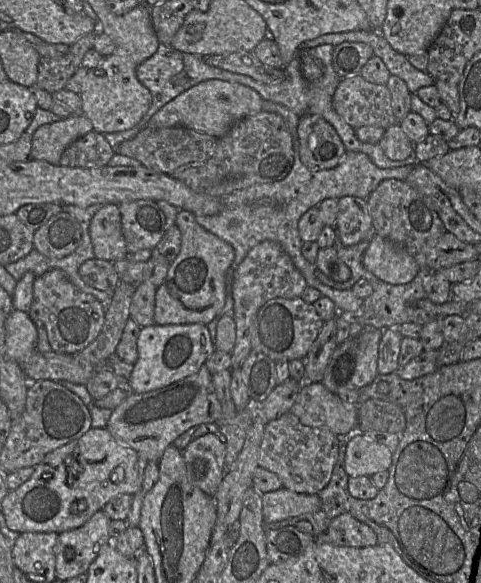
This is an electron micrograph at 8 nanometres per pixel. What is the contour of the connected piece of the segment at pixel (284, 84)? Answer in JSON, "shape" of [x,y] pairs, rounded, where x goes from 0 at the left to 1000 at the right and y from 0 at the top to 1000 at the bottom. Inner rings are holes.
{"shape":[[[669,75],[659,81],[638,84],[638,89],[642,93],[655,96],[672,110],[672,129],[663,137],[655,141],[642,141],[630,132],[624,117],[624,103],[622,98],[615,96],[595,115],[595,130],[584,142],[553,144],[555,149],[565,149],[561,151],[565,158],[551,160],[551,172],[590,180],[607,190],[609,185],[613,185],[611,180],[620,182],[620,185],[638,184],[642,187],[642,194],[669,199],[694,218],[705,235],[709,237],[719,257],[732,261],[751,261],[765,266],[771,276],[788,288],[827,288],[852,281],[869,281],[871,278],[867,276],[867,269],[861,259],[857,259],[857,264],[842,274],[813,274],[800,266],[798,259],[786,247],[751,244],[738,230],[738,221],[721,213],[717,206],[707,201],[692,187],[690,170],[703,149],[705,139],[709,137],[692,115],[690,103],[694,82],[696,81],[686,75]]]}

